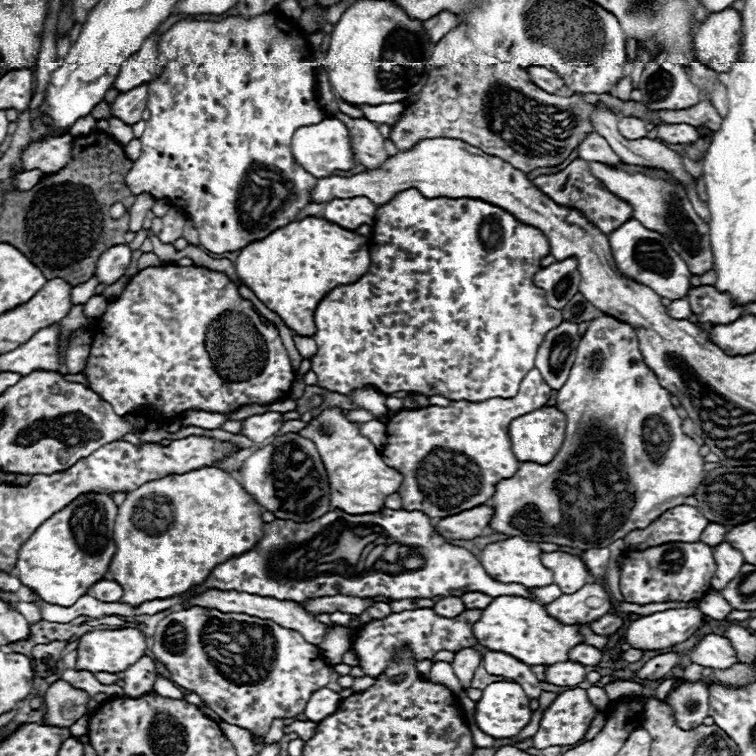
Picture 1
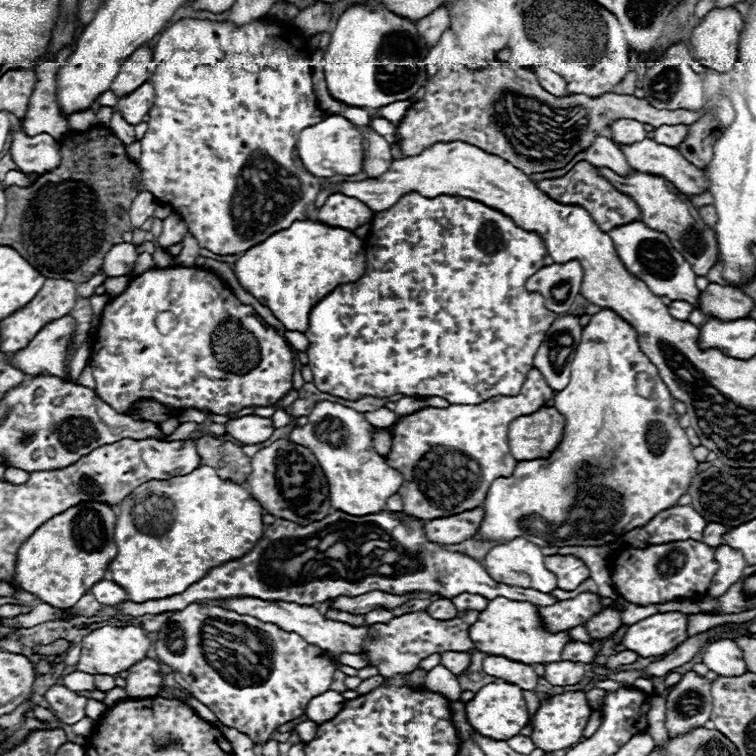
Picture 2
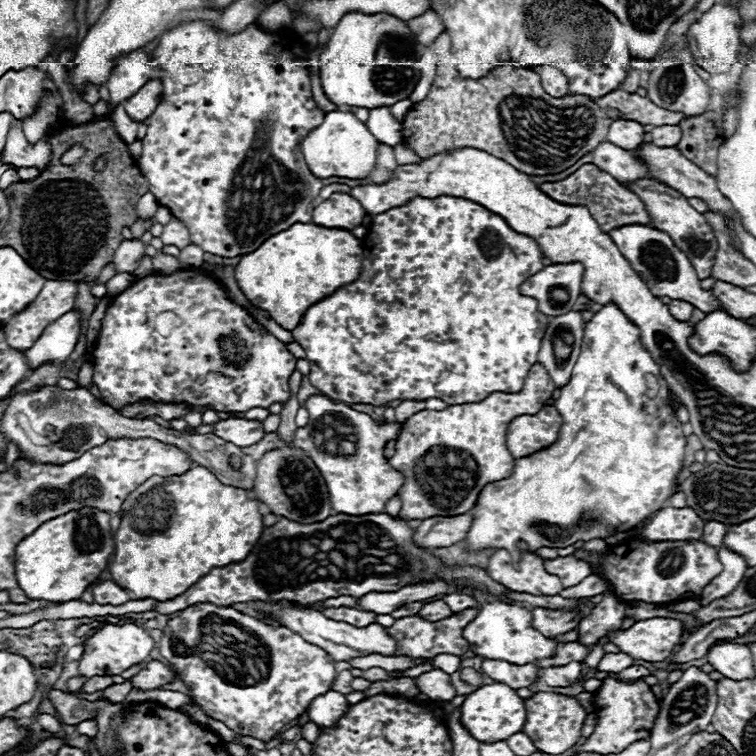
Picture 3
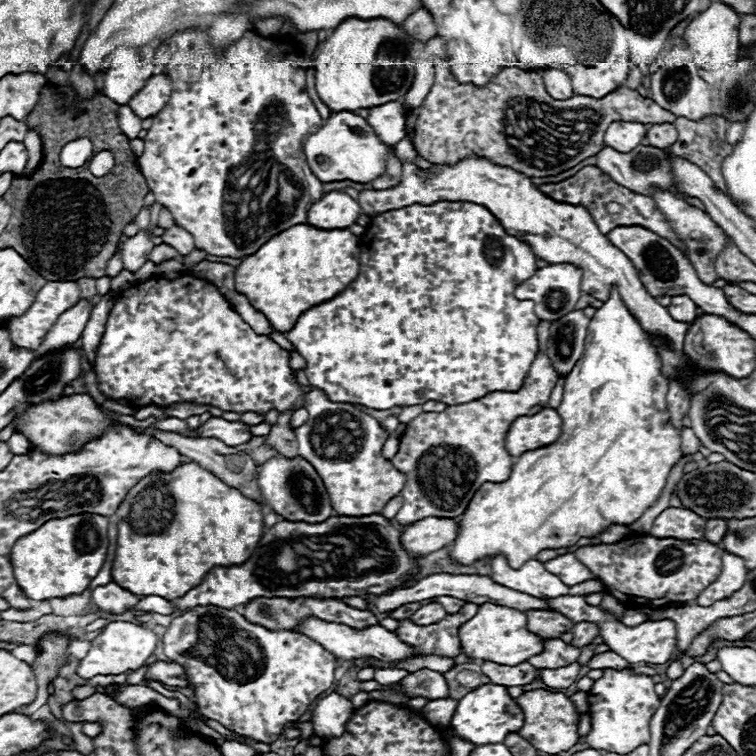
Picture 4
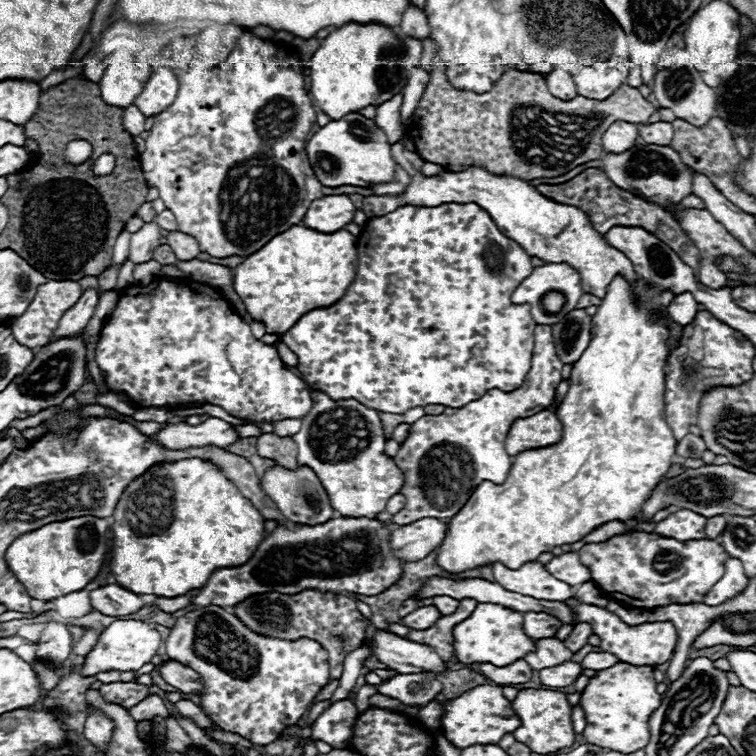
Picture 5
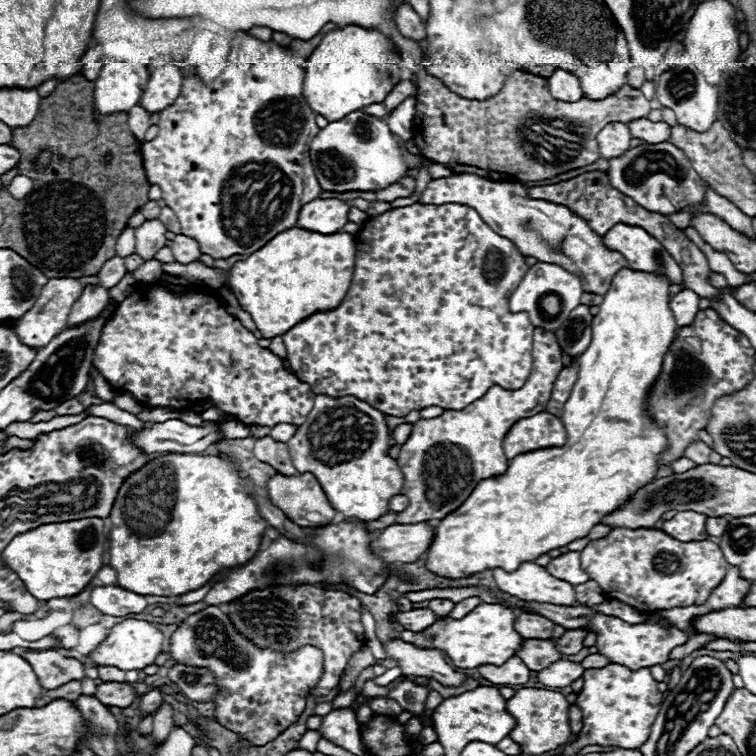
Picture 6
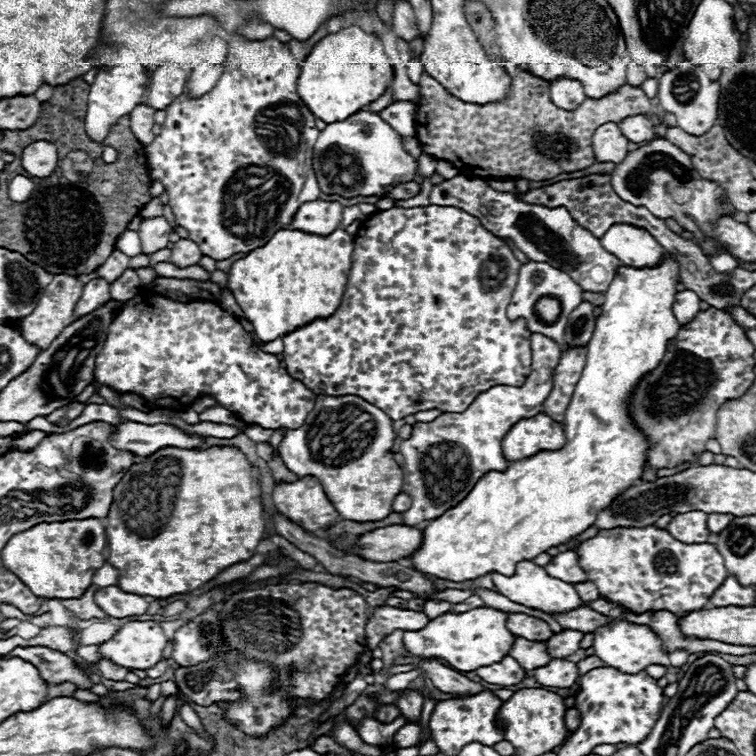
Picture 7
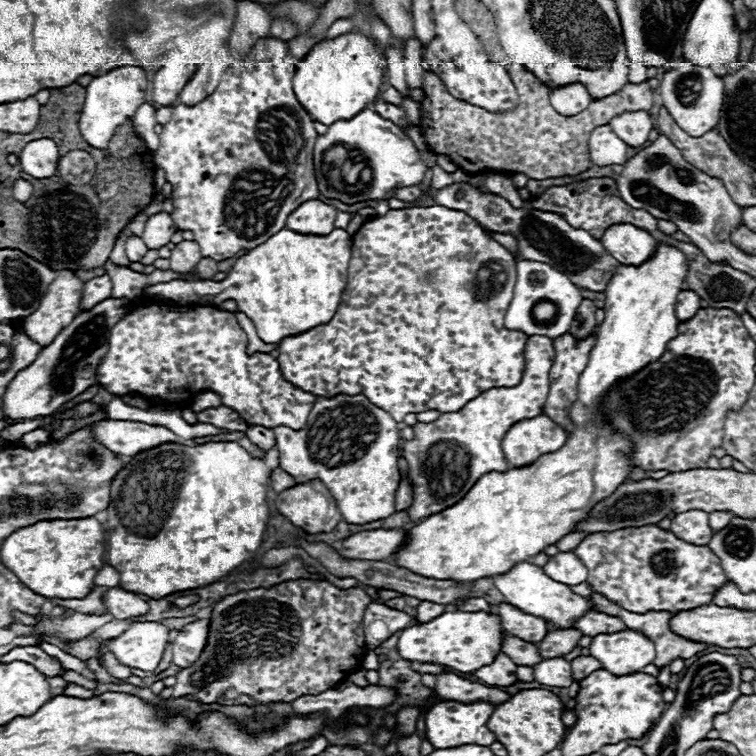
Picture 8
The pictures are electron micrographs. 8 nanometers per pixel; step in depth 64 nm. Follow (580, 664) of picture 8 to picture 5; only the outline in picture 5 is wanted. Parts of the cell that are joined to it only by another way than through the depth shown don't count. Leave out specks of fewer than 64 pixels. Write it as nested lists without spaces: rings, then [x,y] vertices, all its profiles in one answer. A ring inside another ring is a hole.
[[[592,652],[582,660],[582,666],[590,668],[590,670],[604,670],[604,668],[610,668],[610,666],[614,666],[618,662],[620,660],[610,652]]]

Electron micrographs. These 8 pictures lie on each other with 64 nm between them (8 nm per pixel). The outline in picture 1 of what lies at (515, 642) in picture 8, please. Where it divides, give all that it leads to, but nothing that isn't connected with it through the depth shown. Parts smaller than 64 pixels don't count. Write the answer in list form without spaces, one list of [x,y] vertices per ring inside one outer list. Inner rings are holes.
[[[580,644],[578,648],[570,650],[570,660],[580,662],[584,666],[598,666],[602,660],[602,650],[588,644]]]

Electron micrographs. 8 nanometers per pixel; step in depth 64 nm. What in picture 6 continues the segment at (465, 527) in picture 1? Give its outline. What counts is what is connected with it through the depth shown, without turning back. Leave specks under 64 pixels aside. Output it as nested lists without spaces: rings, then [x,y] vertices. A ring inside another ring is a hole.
[[[428,522],[392,524],[374,540],[374,552],[382,552],[386,562],[416,562],[428,552],[432,540],[434,526]]]

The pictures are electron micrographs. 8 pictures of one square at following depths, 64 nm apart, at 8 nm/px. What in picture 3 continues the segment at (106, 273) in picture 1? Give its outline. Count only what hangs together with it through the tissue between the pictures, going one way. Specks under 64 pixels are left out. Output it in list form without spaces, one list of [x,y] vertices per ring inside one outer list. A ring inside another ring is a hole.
[[[124,240],[112,256],[112,262],[114,262],[116,270],[132,274],[138,268],[142,256],[144,256],[144,248],[146,246],[140,240]]]

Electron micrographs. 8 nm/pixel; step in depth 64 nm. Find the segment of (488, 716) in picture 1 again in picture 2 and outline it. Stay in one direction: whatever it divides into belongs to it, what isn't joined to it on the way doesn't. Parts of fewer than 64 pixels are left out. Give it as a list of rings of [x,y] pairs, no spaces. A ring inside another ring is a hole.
[[[502,680],[480,688],[476,692],[476,698],[466,702],[466,716],[468,716],[468,722],[472,724],[472,728],[475,728],[492,742],[495,742],[497,746],[506,743],[502,742],[502,740],[508,740],[508,738],[520,734],[520,730],[530,720],[522,688],[516,686],[516,684],[510,684],[510,682],[502,682]]]

